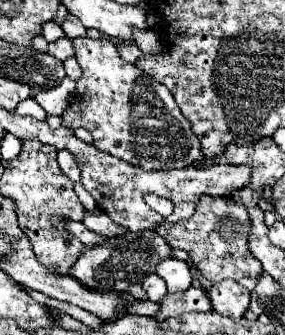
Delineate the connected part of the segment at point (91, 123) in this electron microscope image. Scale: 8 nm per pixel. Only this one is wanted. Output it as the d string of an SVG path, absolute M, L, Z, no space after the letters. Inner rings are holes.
M73 38L71 42L75 46L75 58L83 70L83 76L77 82L77 92L73 96L71 106L63 112L63 126L89 130L93 134L93 144L99 150L109 152L111 156L117 156L143 170L185 168L201 158L201 144L195 138L191 124L183 118L175 98L163 84L155 82L147 72L121 60L115 50L115 44L109 38Z

